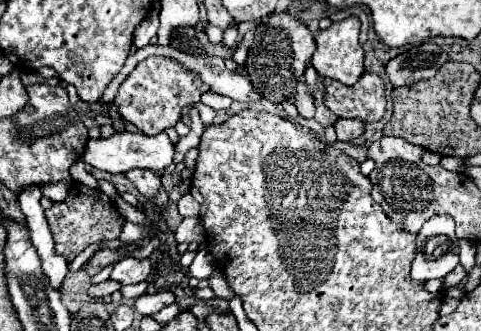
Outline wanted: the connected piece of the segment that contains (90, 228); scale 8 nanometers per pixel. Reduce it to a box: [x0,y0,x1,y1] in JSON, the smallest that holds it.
[45,183,125,261]

